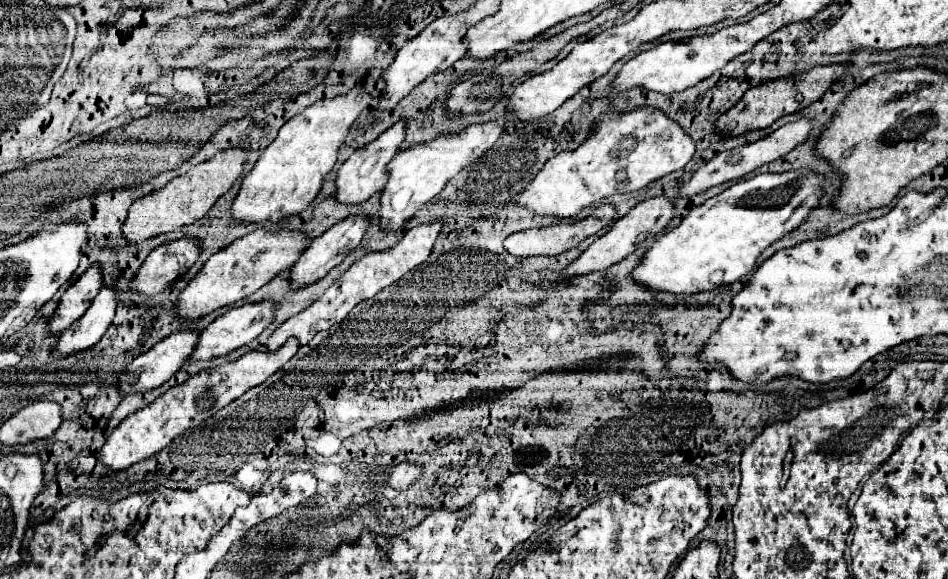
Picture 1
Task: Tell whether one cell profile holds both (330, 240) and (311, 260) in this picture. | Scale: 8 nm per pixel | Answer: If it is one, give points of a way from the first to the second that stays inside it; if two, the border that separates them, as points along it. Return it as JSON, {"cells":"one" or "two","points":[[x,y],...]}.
{"cells":"one","points":[[327,253]]}

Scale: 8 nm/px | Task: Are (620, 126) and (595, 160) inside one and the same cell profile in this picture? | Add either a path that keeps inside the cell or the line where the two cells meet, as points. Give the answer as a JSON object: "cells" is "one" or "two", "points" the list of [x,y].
{"cells":"one","points":[[604,143]]}

